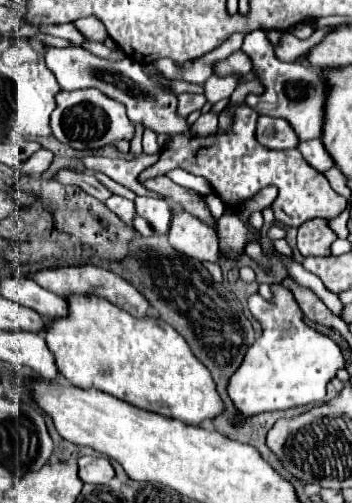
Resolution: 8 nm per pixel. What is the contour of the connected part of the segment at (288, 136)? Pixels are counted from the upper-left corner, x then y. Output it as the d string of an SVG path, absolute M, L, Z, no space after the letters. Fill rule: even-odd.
M268 116L258 118L256 138L260 144L272 150L288 150L288 148L296 148L298 144L298 138L288 122L280 118L268 118Z

